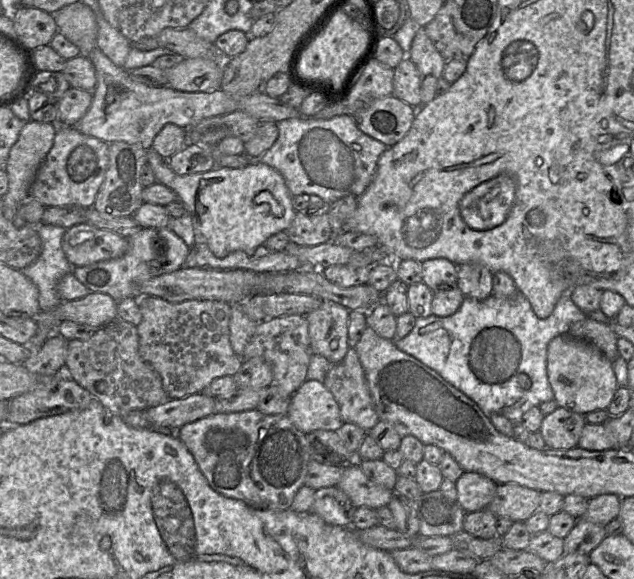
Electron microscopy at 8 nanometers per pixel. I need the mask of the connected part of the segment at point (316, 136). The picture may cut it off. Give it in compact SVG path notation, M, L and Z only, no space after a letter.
M343 114L330 119L302 116L279 121L277 125L278 139L259 159L254 160L260 160L280 172L292 196L313 194L321 197L328 205L347 195L361 196L375 176L379 157L388 148L362 132L353 115Z

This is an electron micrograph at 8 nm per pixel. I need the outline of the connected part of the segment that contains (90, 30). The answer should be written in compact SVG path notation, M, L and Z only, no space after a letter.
M77 1L54 13L58 31L80 50L80 55L89 58L96 47L98 26L92 9Z

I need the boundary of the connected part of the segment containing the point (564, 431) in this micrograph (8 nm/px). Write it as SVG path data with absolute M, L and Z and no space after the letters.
M558 407L544 417L539 431L548 448L567 450L578 446L586 423L585 415Z

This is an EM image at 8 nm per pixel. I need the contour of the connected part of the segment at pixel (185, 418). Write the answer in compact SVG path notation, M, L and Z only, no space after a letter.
M204 393L171 399L164 404L147 408L149 421L156 425L179 429L184 424L215 413L216 399Z

